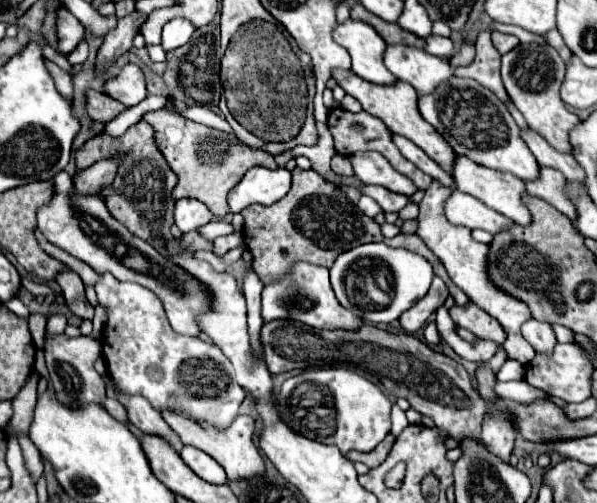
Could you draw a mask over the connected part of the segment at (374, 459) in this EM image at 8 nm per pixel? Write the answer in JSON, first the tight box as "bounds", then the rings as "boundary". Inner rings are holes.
{"bounds":[345,434,395,468],"boundary":[[[387,434],[387,438],[385,438],[375,450],[371,450],[371,452],[367,452],[367,454],[349,452],[349,454],[345,454],[345,458],[349,458],[351,462],[363,462],[363,464],[367,464],[369,468],[377,468],[377,466],[381,466],[381,464],[385,462],[385,458],[387,458],[387,454],[389,454],[393,442],[395,442],[395,436],[393,436],[393,434]]]}

